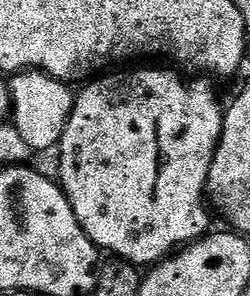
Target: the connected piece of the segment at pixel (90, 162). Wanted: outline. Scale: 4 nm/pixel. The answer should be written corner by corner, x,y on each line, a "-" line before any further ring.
172,70
112,73
89,81
83,87
85,90
75,95
58,147
58,182
74,208
74,216
78,216
78,224
82,224
96,247
104,252
109,250
112,253
109,255
131,262
137,268
151,268
177,248
209,233
208,214
204,211
206,187
212,157
224,127
224,110
212,91
213,83
208,80
196,80
200,82
187,86

